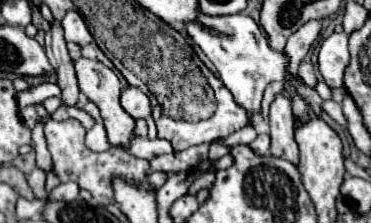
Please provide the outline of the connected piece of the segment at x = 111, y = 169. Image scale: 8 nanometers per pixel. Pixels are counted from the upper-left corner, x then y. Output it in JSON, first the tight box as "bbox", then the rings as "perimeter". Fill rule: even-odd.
{"bbox":[44,119,150,205],"perimeter":[[[48,119],[44,123],[44,135],[46,135],[46,141],[48,141],[48,151],[52,153],[52,161],[54,161],[52,171],[56,173],[60,183],[76,181],[82,189],[90,191],[92,197],[100,205],[112,205],[114,203],[112,201],[112,181],[116,177],[124,177],[124,181],[146,181],[146,177],[148,177],[150,165],[144,159],[132,157],[126,151],[96,153],[96,151],[88,149],[86,143],[84,143],[86,129],[76,119],[66,119],[66,121]]]}

